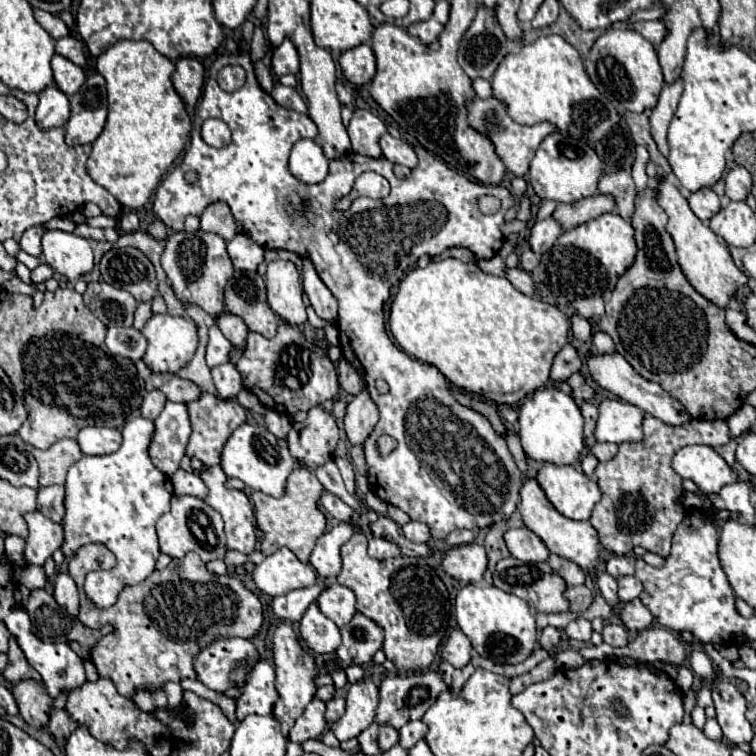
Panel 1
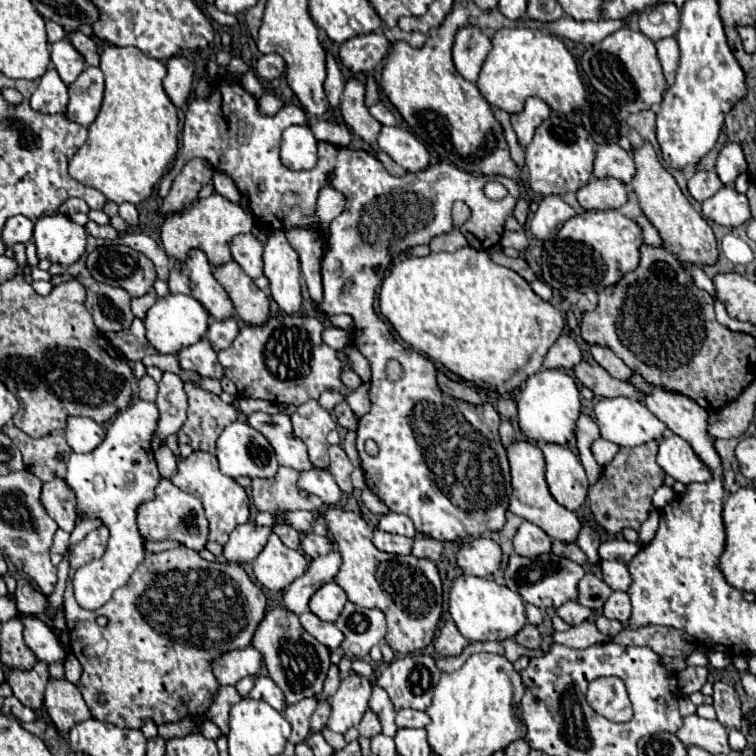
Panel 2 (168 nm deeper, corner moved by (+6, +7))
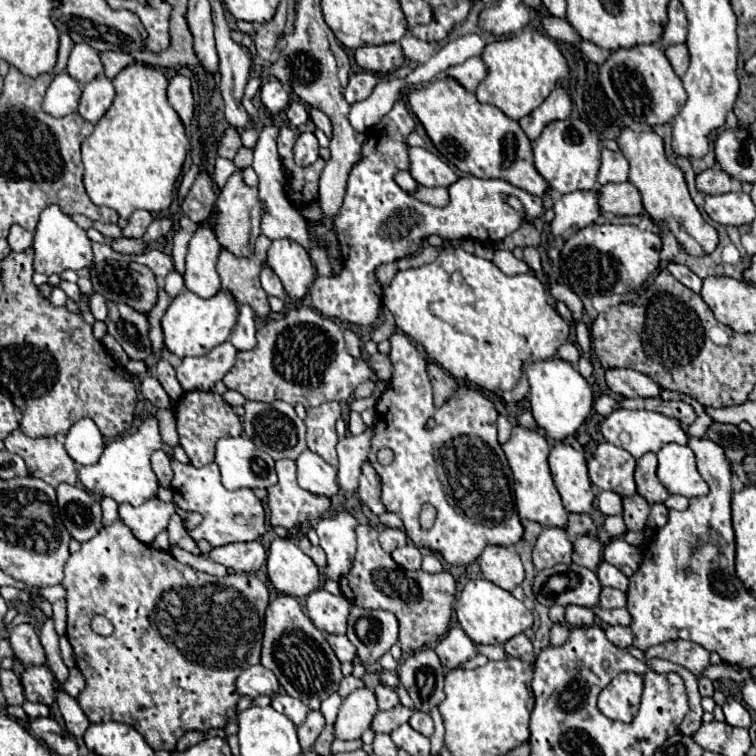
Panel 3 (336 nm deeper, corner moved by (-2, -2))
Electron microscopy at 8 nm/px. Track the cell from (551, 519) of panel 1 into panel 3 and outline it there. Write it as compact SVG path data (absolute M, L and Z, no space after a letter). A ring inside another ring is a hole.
M520 425L514 427L512 437L506 445L502 445L510 469L514 473L514 493L516 493L516 507L520 519L534 521L542 527L556 527L556 529L566 529L568 527L568 511L562 505L562 499L558 495L558 489L552 481L552 473L548 467L548 441L544 435L524 429Z

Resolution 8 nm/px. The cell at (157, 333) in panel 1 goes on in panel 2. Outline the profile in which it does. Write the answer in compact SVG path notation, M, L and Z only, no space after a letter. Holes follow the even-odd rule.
M168 294L160 298L146 314L144 326L148 330L146 338L148 342L160 352L160 354L178 354L182 348L196 344L208 330L210 314L208 310L188 294Z

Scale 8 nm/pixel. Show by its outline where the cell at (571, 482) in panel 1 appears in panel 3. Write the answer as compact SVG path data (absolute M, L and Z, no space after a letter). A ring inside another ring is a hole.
M560 441L552 447L548 463L566 511L588 513L592 509L594 493L584 455L572 445Z

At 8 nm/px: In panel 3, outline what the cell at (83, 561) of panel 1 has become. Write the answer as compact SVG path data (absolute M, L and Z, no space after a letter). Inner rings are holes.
M116 521L108 527L102 527L100 533L96 537L92 537L90 541L82 543L82 549L78 553L72 553L70 559L66 561L64 567L64 581L62 585L66 587L66 599L68 599L68 629L66 629L66 637L74 649L76 655L76 665L82 671L82 675L86 677L86 689L80 693L78 701L80 707L84 709L84 713L88 715L88 719L92 723L124 723L134 727L144 741L154 749L166 749L172 751L176 747L176 741L186 733L186 731L208 731L208 729L222 729L230 719L236 719L236 703L240 699L240 695L236 693L234 681L236 677L248 669L250 665L260 663L260 647L262 647L262 625L264 625L264 617L266 617L266 607L268 607L268 589L266 585L252 573L230 573L226 577L216 577L216 575L208 575L208 573L200 573L188 565L178 563L168 551L156 551L150 545L140 543L132 531L122 523ZM94 615L104 615L112 621L114 625L114 633L108 637L100 637L92 631L90 621L94 619Z

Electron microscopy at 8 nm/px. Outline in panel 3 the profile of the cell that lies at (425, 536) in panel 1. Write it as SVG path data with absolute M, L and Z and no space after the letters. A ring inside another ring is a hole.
M382 529L380 531L380 545L382 545L382 549L384 551L388 551L388 553L392 553L392 549L396 549L396 547L402 547L402 545L406 545L410 539L408 539L408 535L406 535L406 531L404 529Z

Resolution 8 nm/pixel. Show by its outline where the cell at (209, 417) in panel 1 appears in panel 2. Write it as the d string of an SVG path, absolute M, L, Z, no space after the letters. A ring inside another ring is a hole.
M192 382L184 384L184 392L188 396L188 418L178 432L178 442L194 450L214 452L220 432L236 420L236 408Z

